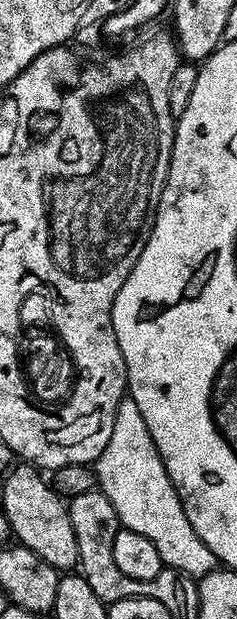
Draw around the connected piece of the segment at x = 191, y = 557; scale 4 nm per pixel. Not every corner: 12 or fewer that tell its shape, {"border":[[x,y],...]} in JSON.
{"border":[[131,397],[95,461],[121,528],[165,568],[217,566]]}

